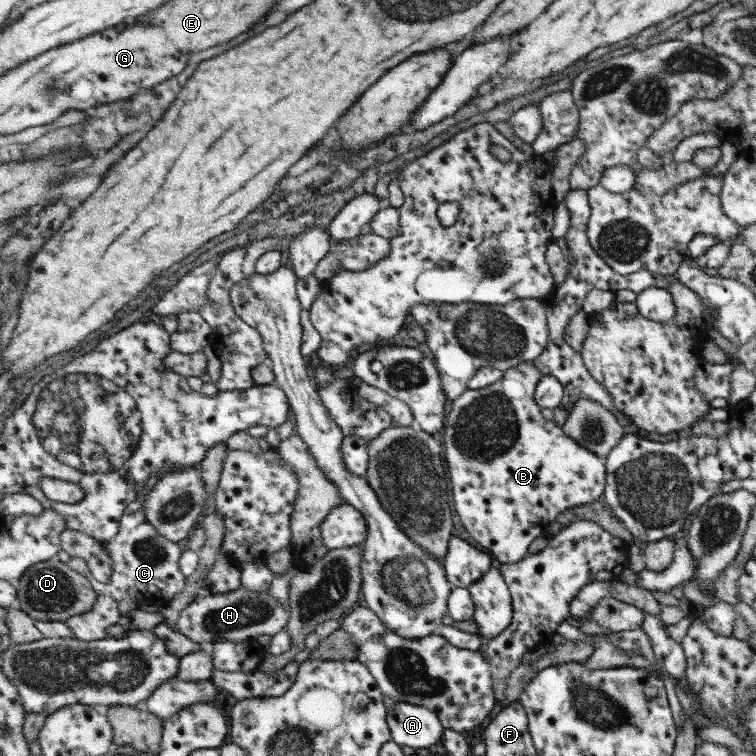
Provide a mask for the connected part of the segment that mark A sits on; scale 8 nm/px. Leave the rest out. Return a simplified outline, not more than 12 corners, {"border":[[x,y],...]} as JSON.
{"border":[[398,702],[388,710],[392,739],[435,746],[446,730],[438,712]]}

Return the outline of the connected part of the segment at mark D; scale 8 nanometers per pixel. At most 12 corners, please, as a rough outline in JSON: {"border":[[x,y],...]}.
{"border":[[56,558],[28,568],[17,606],[64,621],[98,601],[93,581]]}

